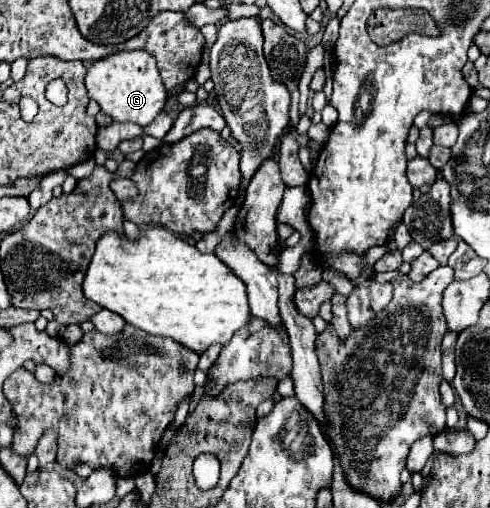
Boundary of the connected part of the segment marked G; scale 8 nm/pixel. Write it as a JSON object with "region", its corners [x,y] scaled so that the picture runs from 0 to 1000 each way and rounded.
{"region":[[[243,98],[186,122],[173,146],[173,169],[182,193],[206,209],[206,220],[222,224],[235,240],[271,240],[284,248],[300,248],[316,236],[316,228],[333,217],[341,189],[316,114],[296,98]]]}

